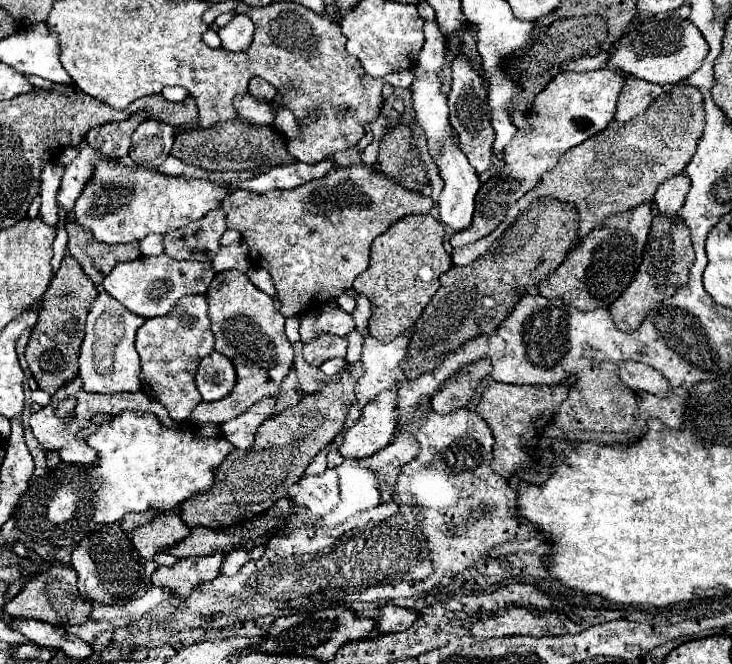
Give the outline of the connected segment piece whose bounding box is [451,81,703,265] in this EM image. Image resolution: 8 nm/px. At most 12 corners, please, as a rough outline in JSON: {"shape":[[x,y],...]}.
{"shape":[[673,85],[645,117],[589,137],[451,253],[469,265],[539,197],[575,205],[579,243],[653,201],[701,137],[699,89]]}

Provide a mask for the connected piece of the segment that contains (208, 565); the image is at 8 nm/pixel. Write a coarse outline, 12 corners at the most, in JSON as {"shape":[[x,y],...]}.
{"shape":[[223,555],[185,557],[157,567],[151,583],[177,597],[219,575]]}

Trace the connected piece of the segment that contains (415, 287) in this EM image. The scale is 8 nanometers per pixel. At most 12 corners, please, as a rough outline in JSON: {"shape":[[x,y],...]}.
{"shape":[[407,215],[353,289],[383,343],[413,327],[453,263],[443,225]]}

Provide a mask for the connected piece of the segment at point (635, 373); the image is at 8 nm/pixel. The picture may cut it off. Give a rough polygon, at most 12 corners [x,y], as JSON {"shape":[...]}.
{"shape":[[625,361],[617,373],[633,391],[671,395],[669,381],[649,365]]}

